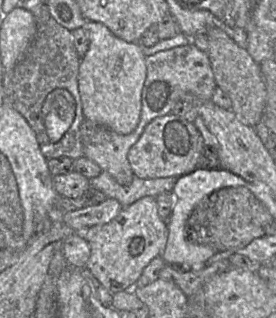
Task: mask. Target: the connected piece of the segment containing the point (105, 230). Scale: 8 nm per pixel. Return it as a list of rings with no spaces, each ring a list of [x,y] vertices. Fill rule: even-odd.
[[[143,197],[123,207],[109,222],[92,226],[82,235],[90,247],[90,256],[84,268],[110,293],[115,294],[131,291],[148,263],[161,256],[168,239],[168,229],[158,215],[155,197]]]

